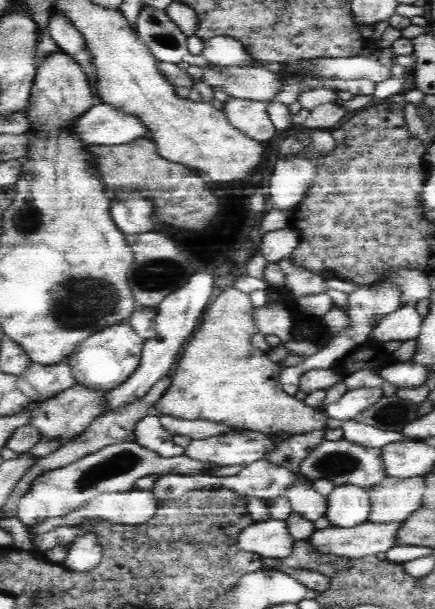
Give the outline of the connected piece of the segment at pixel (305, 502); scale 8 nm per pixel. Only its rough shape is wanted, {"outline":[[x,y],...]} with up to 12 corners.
{"outline":[[294,484],[285,496],[308,520],[326,517],[329,497],[309,484]]}

